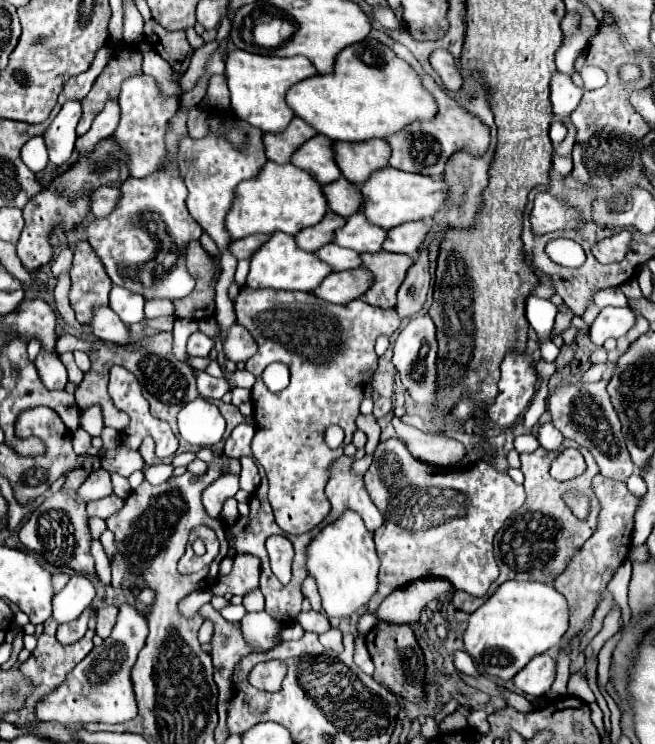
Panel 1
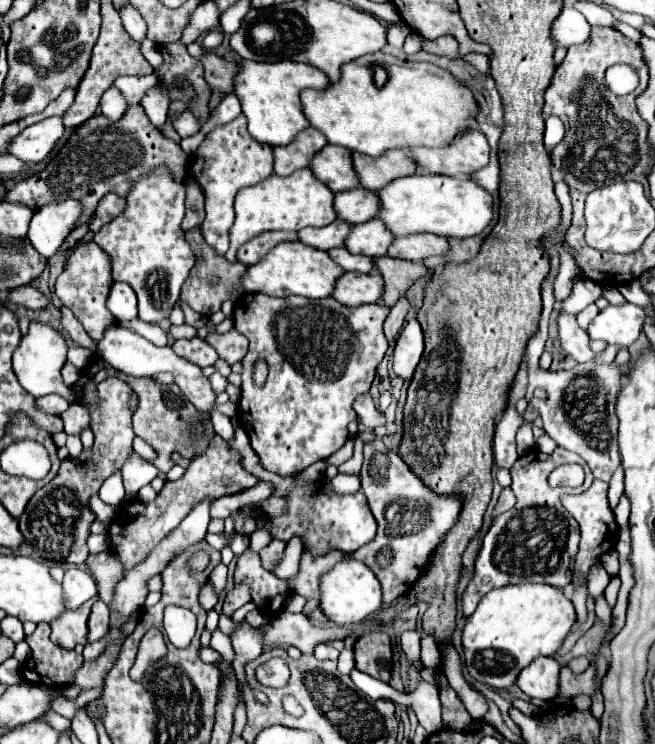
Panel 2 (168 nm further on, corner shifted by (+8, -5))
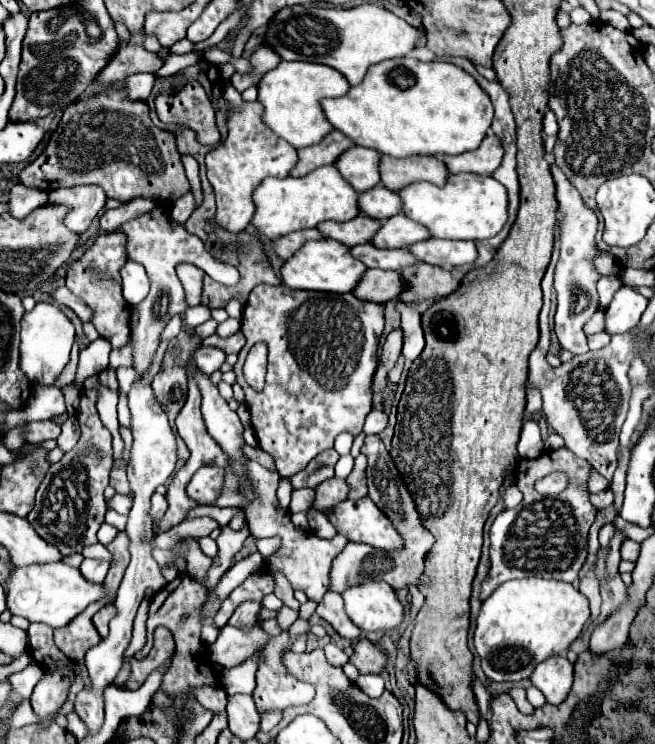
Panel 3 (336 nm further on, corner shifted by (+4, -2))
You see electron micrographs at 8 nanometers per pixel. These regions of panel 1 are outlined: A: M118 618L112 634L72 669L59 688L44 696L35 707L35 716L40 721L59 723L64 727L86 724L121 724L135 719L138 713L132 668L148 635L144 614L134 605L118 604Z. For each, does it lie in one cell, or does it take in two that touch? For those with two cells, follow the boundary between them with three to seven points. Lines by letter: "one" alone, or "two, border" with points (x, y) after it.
A: one

